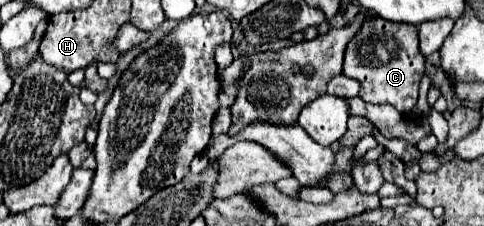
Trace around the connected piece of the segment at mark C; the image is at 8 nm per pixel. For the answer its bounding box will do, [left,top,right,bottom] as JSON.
[343,18,425,120]

